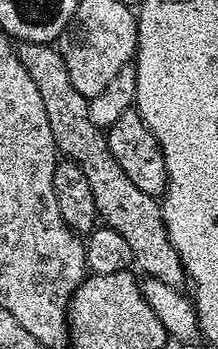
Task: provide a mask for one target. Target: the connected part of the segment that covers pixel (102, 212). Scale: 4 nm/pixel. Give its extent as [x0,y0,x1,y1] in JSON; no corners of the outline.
[18,41,186,287]

